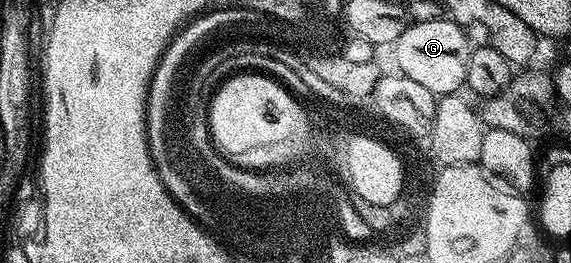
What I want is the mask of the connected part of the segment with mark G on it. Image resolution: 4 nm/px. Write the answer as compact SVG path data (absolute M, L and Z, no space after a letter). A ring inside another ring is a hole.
M447 18L420 20L417 24L410 24L401 31L394 45L396 64L400 67L397 69L403 75L414 78L414 82L426 86L426 90L436 93L437 97L459 93L465 87L470 51L468 36L464 33L467 31Z

